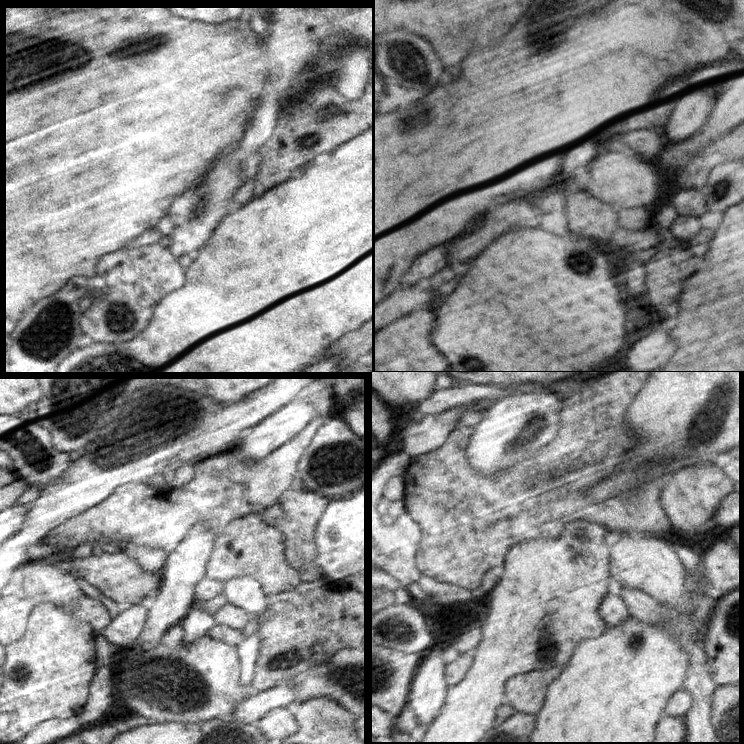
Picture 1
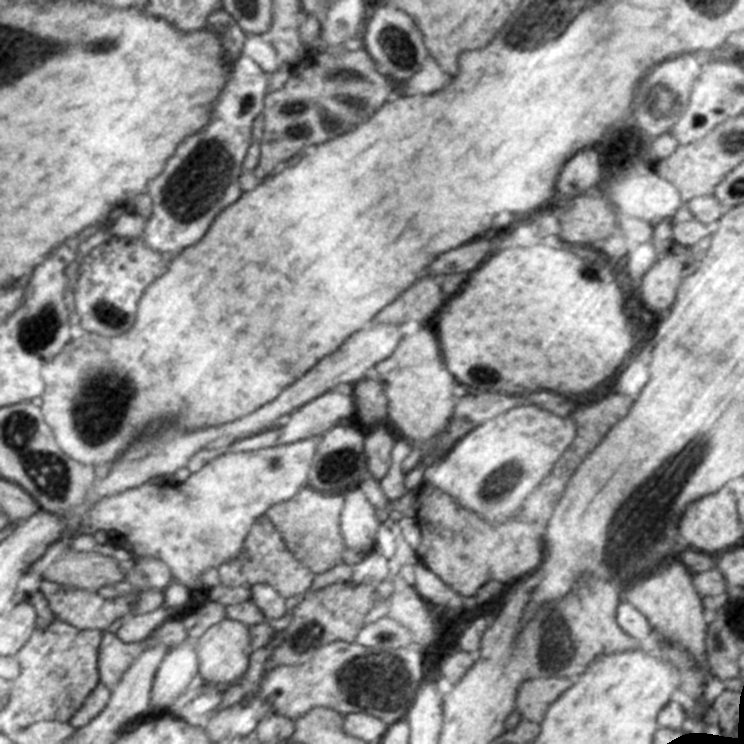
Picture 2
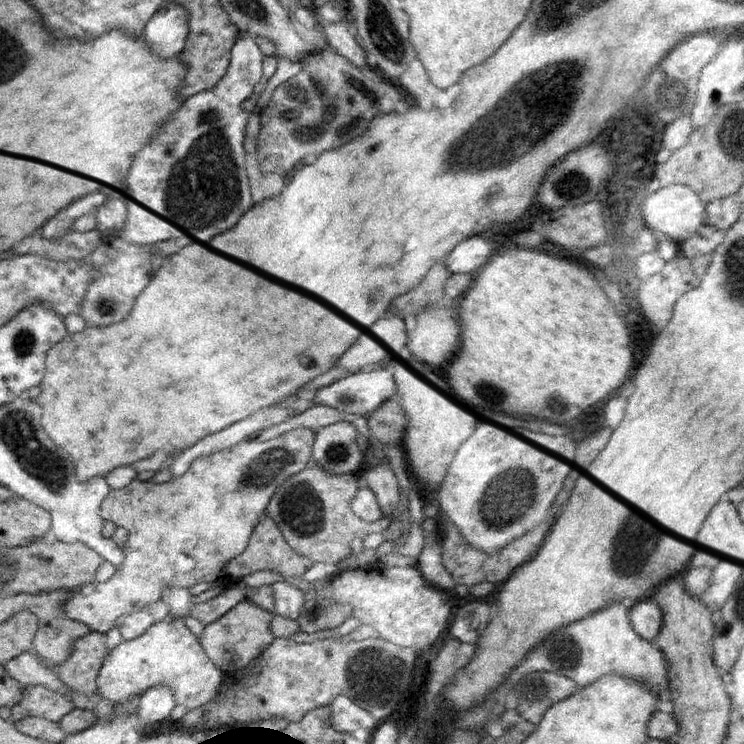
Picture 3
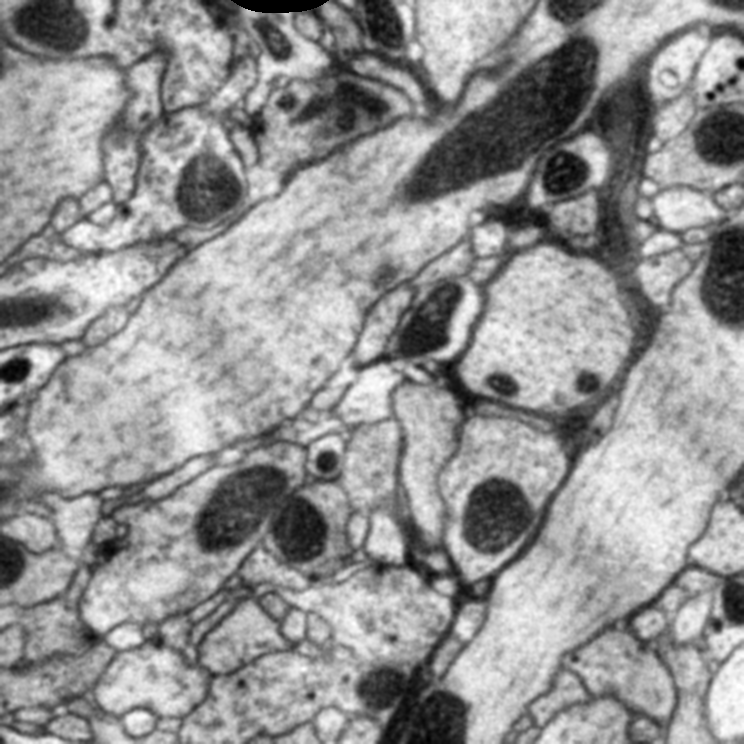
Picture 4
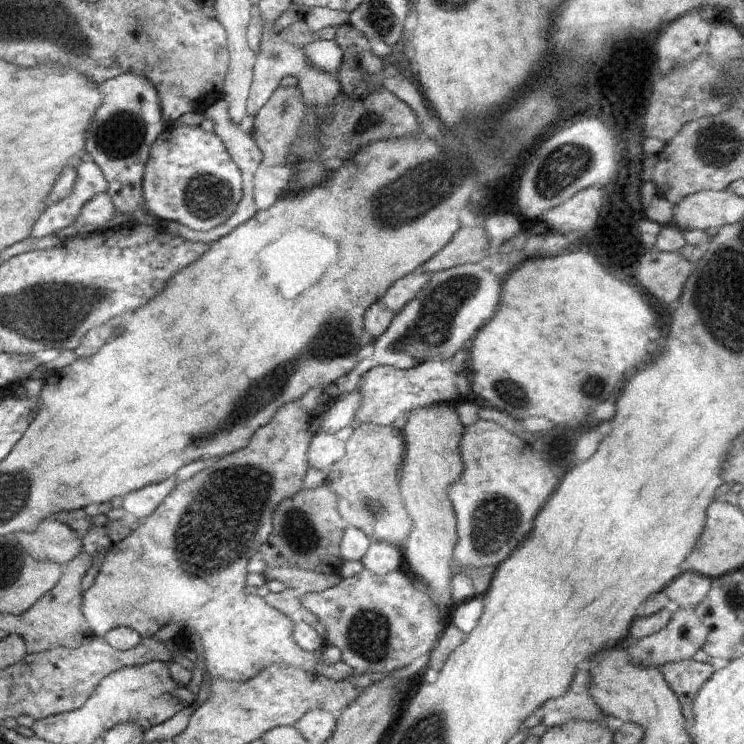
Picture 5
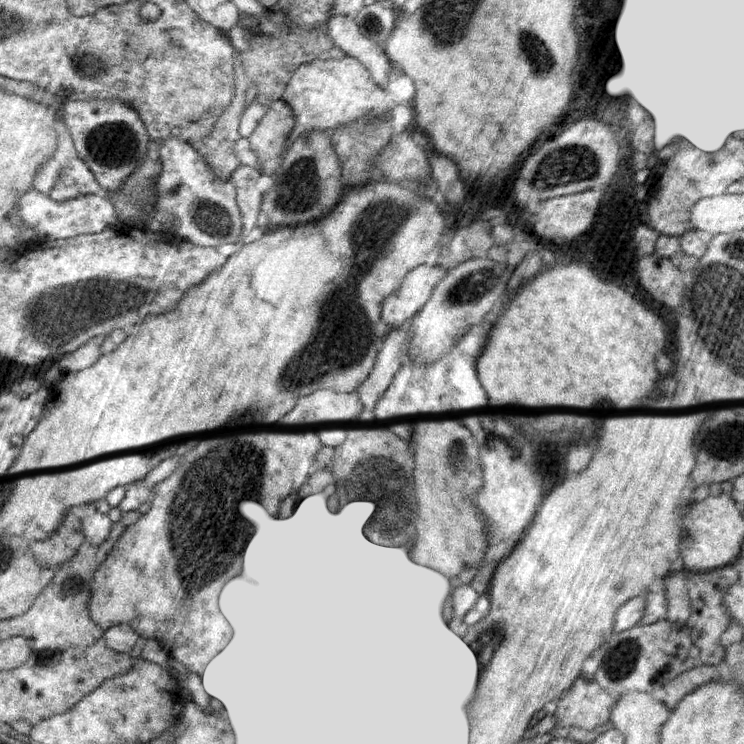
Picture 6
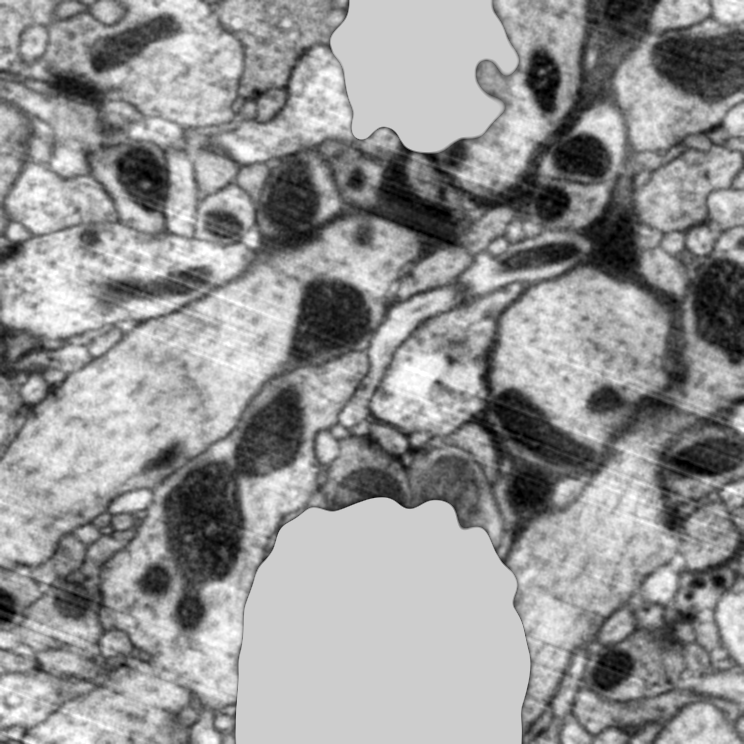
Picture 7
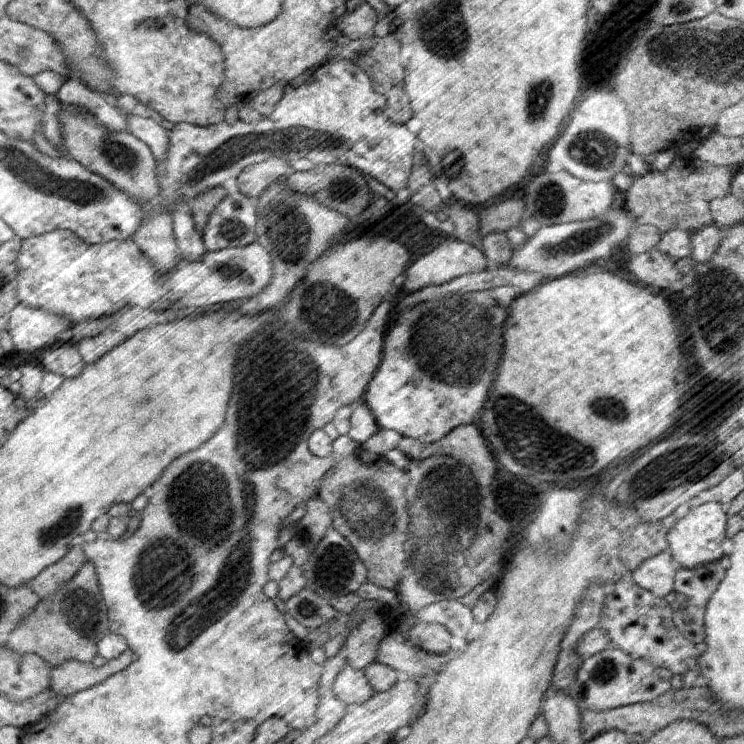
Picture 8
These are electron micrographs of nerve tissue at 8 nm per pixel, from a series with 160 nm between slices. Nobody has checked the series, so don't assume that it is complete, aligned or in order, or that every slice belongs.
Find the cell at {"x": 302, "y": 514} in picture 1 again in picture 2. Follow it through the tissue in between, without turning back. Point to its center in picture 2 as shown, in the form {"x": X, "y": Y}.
{"x": 311, "y": 525}

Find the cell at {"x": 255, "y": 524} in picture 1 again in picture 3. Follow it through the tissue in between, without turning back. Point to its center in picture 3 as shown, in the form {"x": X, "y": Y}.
{"x": 267, "y": 550}

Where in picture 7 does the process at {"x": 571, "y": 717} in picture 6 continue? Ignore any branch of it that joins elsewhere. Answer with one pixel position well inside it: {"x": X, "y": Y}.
{"x": 595, "y": 712}

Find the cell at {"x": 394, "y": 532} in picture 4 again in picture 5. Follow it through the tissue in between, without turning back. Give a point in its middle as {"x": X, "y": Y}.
{"x": 382, "y": 557}

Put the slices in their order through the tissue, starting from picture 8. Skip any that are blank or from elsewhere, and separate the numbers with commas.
8, 7, 6, 5, 4, 3, 2, 1

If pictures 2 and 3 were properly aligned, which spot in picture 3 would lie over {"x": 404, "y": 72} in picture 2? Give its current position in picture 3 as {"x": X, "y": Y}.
{"x": 398, "y": 79}

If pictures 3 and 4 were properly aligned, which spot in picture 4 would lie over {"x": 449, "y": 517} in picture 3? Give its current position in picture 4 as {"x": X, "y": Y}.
{"x": 439, "y": 519}

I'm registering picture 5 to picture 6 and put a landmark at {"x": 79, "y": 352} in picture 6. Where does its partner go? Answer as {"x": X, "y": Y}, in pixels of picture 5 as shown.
{"x": 78, "y": 347}

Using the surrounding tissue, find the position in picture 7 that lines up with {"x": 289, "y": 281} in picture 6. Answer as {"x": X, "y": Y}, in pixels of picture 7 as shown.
{"x": 288, "y": 271}

